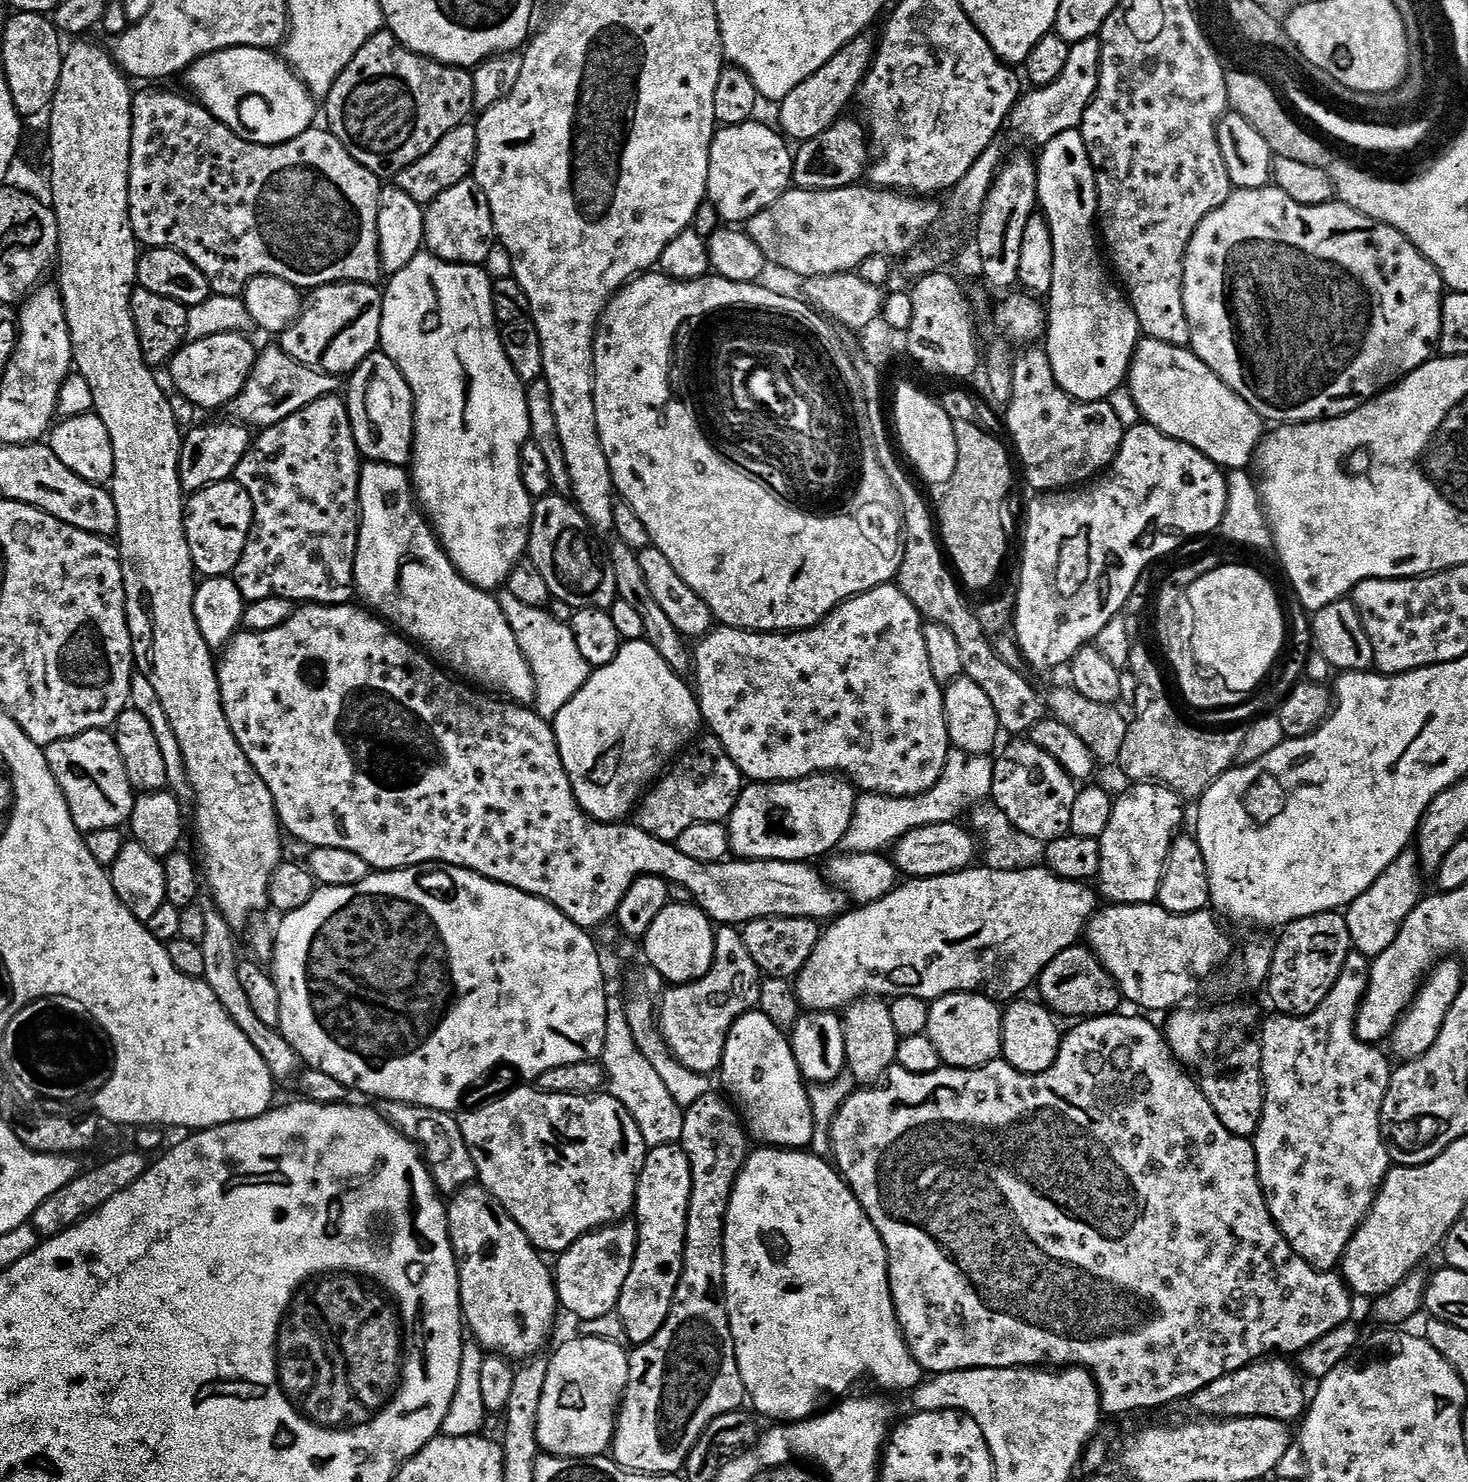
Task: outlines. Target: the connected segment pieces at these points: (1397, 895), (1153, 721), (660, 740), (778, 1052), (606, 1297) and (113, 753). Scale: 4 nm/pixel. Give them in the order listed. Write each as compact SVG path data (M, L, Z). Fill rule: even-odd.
M1405 850L1394 863L1386 866L1386 870L1382 870L1378 882L1374 882L1374 886L1370 886L1366 894L1362 894L1353 904L1348 905L1348 929L1355 951L1375 958L1382 954L1382 950L1386 950L1386 946L1390 946L1390 942L1394 942L1394 938L1398 938L1402 922L1406 922L1414 906L1422 899L1420 876L1422 877L1422 872L1418 867L1417 853Z
M1140 646L1133 647L1127 667L1135 674L1138 682L1137 702L1134 707L1136 717L1134 715L1131 717L1126 742L1122 742L1122 754L1118 761L1118 768L1129 776L1129 781L1164 784L1167 788L1173 788L1185 801L1199 801L1204 791L1236 764L1238 750L1242 750L1242 738L1246 738L1248 733L1247 727L1220 728L1217 732L1203 732L1202 729L1187 724L1176 713L1175 706L1168 701L1168 696L1164 693L1164 684L1160 681L1160 672L1156 669L1156 664L1146 649Z
M641 639L621 643L617 657L609 665L593 671L586 686L582 686L566 706L562 706L554 727L562 766L570 778L572 793L580 808L593 820L615 824L627 821L633 815L648 789L697 739L702 717L700 702L689 681L670 670L666 658L662 658L648 640Z
M753 1010L738 1018L738 1022L734 1022L734 1026L728 1031L726 1050L722 1062L718 1065L718 1072L721 1082L724 1083L723 1091L727 1099L734 1102L749 1137L757 1145L793 1150L804 1150L811 1145L814 1118L808 1097L809 1085L798 1070L798 1062L792 1053L792 1042L785 1029L774 1026L774 1022L770 1022L764 1012Z
M616 1230L589 1232L581 1240L574 1242L574 1246L559 1253L557 1260L560 1261L554 1264L559 1307L576 1316L577 1321L611 1316L617 1311L622 1286L626 1286L626 1278L634 1266L638 1234L634 1230L612 1231Z
M111 731L83 732L74 738L59 740L47 745L46 755L81 832L120 828L131 821L136 796L130 778L126 778L124 759L118 754L116 737Z

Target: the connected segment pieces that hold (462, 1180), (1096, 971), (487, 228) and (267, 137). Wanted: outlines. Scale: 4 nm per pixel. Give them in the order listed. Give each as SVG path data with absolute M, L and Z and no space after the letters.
M413 1104L399 1105L400 1121L398 1127L408 1140L420 1149L428 1172L436 1184L436 1191L441 1197L451 1198L461 1190L477 1183L478 1177L474 1158L470 1154L470 1146L466 1146L466 1138L462 1138L459 1119L453 1113L429 1108L416 1108Z
M1073 946L1062 950L1062 954L1058 954L1058 958L1054 958L1054 962L1050 962L1042 970L1039 988L1039 999L1044 1007L1060 1018L1073 1016L1071 1019L1079 1022L1090 1020L1093 1016L1110 1016L1121 1011L1120 987L1087 946Z
M469 178L458 182L458 186L450 186L446 194L438 194L433 204L427 205L424 213L424 242L427 251L433 256L442 258L451 264L483 265L485 258L490 254L496 240L496 227L490 210L490 202L486 194L476 185L475 179Z
M227 48L221 52L211 52L192 63L186 79L192 87L191 95L203 104L204 109L246 142L285 144L317 123L316 100L308 93L311 92L309 85L302 83L292 67L275 51L266 48Z

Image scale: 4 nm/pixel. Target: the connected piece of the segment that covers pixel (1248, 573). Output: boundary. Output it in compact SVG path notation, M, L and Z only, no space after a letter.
M1224 562L1189 586L1186 598L1192 611L1190 628L1196 632L1196 656L1204 660L1204 665L1212 664L1212 668L1216 668L1216 672L1232 684L1232 688L1250 688L1255 693L1284 648L1284 612L1280 609L1280 600L1271 582L1262 573L1244 564Z

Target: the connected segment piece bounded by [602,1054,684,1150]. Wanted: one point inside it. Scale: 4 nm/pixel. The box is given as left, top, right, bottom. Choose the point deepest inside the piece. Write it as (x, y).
(632, 1080)

